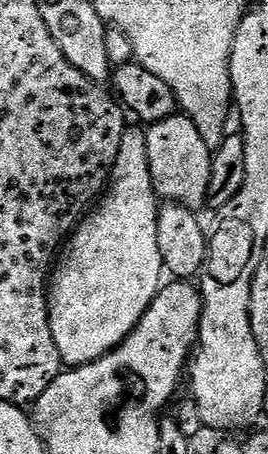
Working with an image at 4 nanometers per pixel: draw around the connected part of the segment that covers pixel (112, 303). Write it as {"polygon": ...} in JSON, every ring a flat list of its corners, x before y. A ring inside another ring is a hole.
{"polygon":[[126,127,123,142,119,146,119,158,115,158,108,185,96,207,68,237,47,285,49,325,55,338,55,346,61,355,61,363,65,366,90,364,107,355,113,348,118,348,129,337,133,327,141,321,163,286,163,265,157,233,159,197,151,178,147,138,145,132,140,127,137,128]]}

